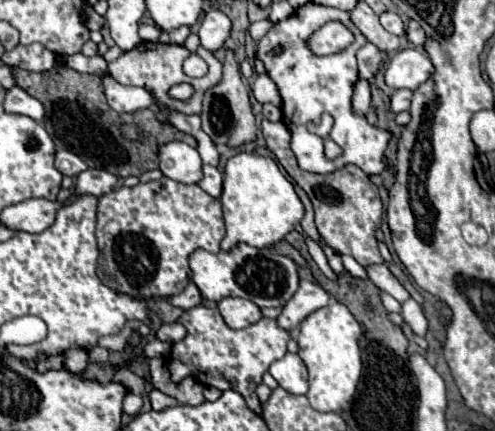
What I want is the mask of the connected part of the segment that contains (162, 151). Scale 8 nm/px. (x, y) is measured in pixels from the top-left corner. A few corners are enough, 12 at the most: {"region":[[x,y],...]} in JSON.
{"region":[[182,141],[158,147],[158,169],[180,183],[202,179],[198,151]]}

